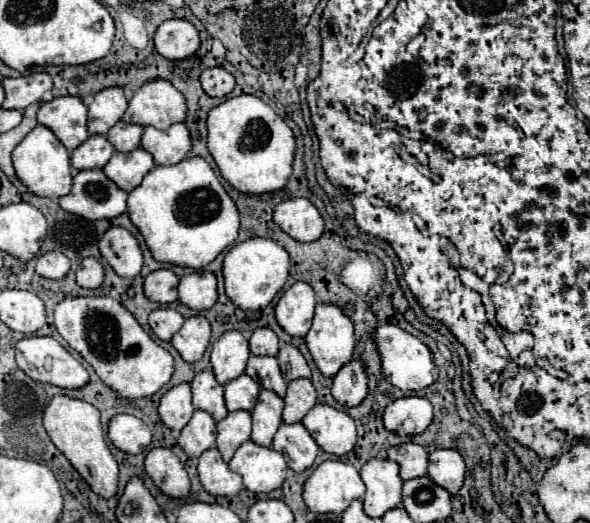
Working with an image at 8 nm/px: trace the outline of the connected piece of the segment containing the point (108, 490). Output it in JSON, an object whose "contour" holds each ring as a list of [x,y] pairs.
{"contour":[[[58,395],[44,409],[44,429],[48,431],[52,443],[66,455],[66,459],[80,473],[80,477],[92,487],[94,493],[102,495],[104,499],[110,499],[112,495],[116,495],[118,463],[104,441],[104,433],[100,425],[100,411],[96,407],[80,399]]]}

